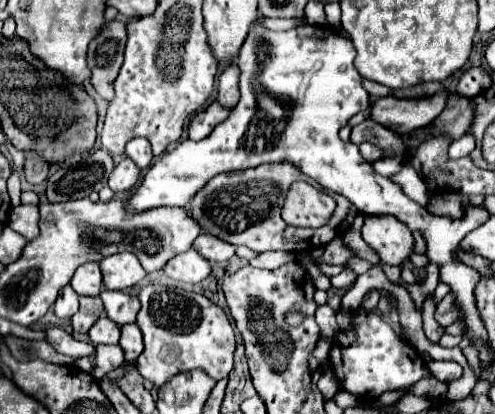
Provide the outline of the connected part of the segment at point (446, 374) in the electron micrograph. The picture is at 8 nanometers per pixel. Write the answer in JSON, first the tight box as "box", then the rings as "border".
{"box":[428,362,462,382],"border":[[[428,362],[428,370],[432,372],[434,378],[442,380],[442,382],[452,382],[456,378],[462,376],[462,366],[456,362]]]}

